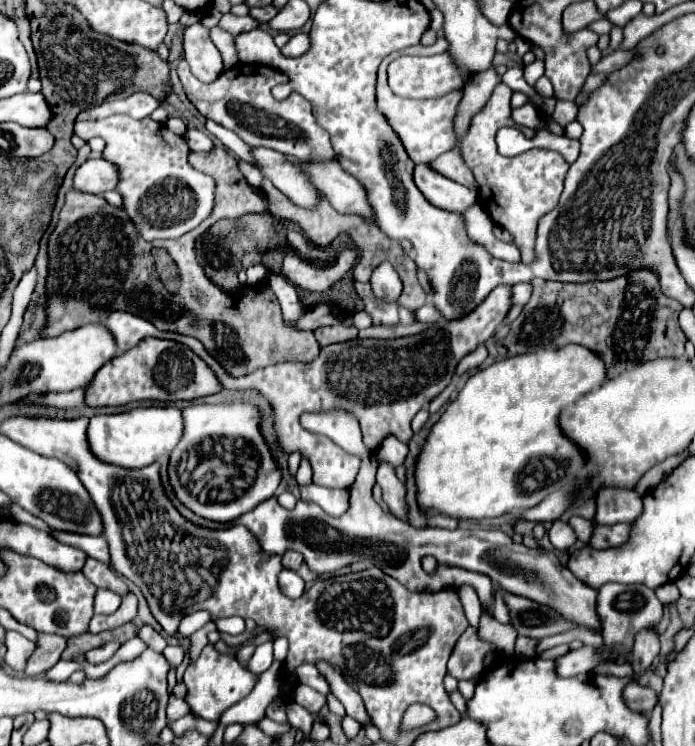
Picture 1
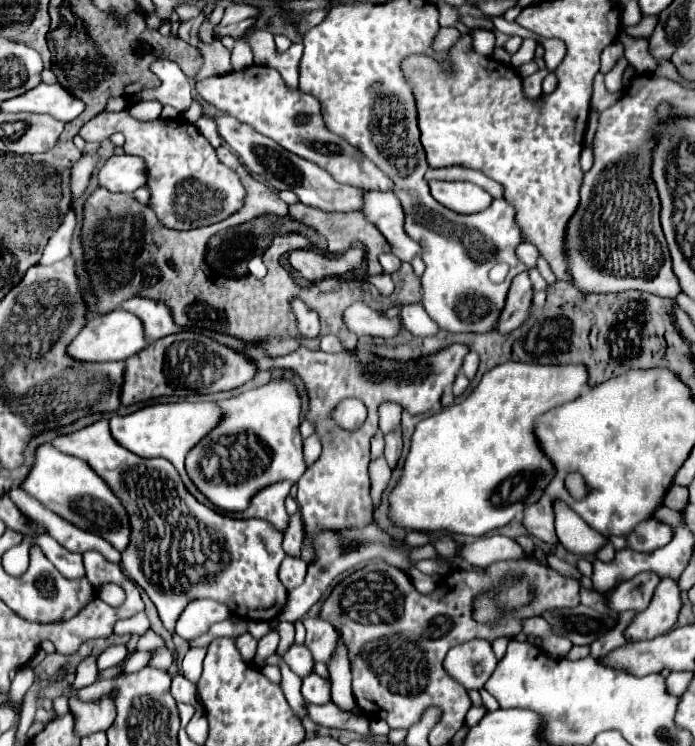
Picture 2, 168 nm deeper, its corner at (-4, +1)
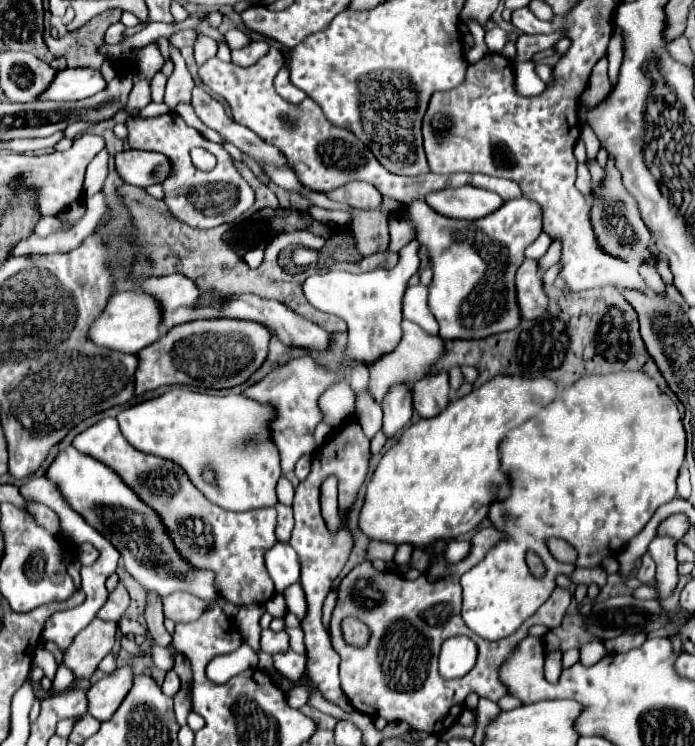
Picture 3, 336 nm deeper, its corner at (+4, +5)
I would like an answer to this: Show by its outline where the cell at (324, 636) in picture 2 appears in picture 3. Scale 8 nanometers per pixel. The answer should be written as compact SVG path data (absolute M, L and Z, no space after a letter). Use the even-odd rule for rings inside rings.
M292 584L288 590L284 590L284 598L286 598L288 610L294 612L298 616L298 620L304 620L304 614L308 610L308 604L306 604L302 586L300 584Z

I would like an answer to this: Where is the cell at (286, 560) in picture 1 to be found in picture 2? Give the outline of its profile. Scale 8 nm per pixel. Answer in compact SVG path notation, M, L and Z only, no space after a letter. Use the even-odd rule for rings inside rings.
M294 514L288 520L288 528L284 532L284 552L288 556L300 556L300 546L304 540L304 526L302 526L302 516Z

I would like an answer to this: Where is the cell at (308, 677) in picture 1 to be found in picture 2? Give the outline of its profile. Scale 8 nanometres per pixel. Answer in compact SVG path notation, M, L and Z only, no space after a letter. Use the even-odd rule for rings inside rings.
M292 644L286 650L286 654L282 656L282 660L298 676L304 676L304 674L310 674L312 672L312 654L310 654L310 650L304 644Z

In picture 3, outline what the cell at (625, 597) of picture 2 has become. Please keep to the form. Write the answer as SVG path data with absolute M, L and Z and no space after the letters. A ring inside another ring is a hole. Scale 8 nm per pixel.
M644 554L644 556L642 556L642 564L640 564L638 572L636 572L636 578L638 578L642 584L648 584L648 582L652 582L652 578L654 578L654 570L656 570L654 560L650 558L650 554Z

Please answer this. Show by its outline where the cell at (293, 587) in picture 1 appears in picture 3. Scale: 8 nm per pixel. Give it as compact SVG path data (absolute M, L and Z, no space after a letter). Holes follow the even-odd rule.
M278 542L266 554L266 568L276 584L276 592L284 592L288 586L300 582L300 562L290 544Z

